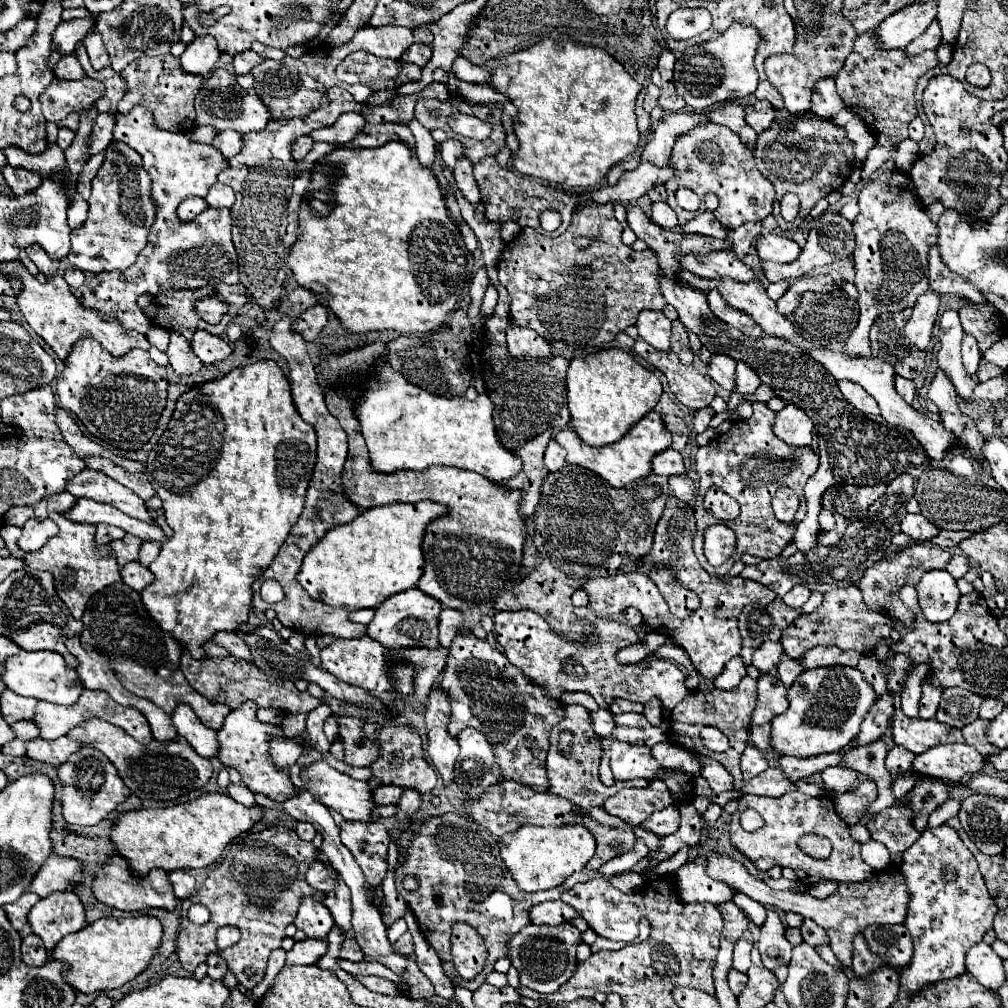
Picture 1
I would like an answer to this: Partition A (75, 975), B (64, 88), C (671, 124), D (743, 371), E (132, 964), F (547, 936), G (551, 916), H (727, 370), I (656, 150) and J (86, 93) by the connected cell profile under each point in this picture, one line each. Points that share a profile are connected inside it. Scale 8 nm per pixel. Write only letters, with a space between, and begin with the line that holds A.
A E
B J
C I
D
F
G
H

